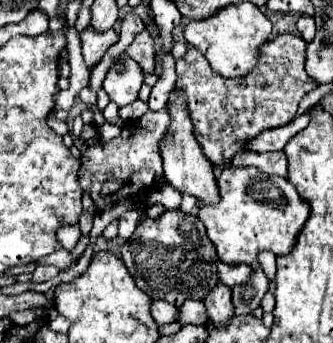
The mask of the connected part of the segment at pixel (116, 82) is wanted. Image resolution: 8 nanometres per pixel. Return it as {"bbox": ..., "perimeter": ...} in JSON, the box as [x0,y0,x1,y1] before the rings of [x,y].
{"bbox":[103,55,143,107],"perimeter":[[[119,55],[115,65],[107,71],[103,89],[107,91],[113,103],[123,107],[137,99],[141,83],[143,83],[143,73],[137,67],[137,63],[125,55]]]}

